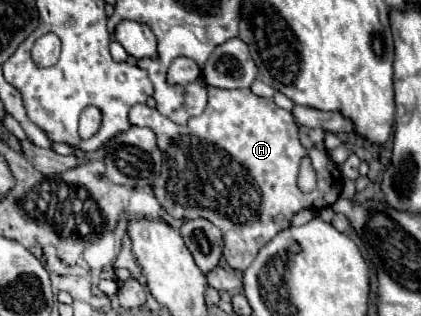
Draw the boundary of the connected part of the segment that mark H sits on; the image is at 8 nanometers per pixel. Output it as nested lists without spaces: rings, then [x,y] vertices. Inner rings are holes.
[[[209,87],[207,89],[207,97],[209,97],[209,103],[207,103],[207,109],[203,111],[203,115],[197,115],[197,117],[191,117],[185,125],[177,125],[173,123],[171,119],[167,119],[165,115],[161,115],[157,109],[149,109],[147,105],[135,105],[129,113],[129,121],[131,125],[141,125],[141,127],[151,127],[155,133],[157,133],[157,145],[159,149],[163,151],[163,167],[161,167],[161,173],[159,173],[159,179],[151,185],[157,201],[161,203],[161,207],[165,207],[165,211],[175,217],[175,219],[197,219],[197,217],[203,217],[203,219],[209,219],[213,225],[217,225],[223,233],[223,257],[227,259],[227,263],[233,267],[233,269],[239,269],[239,271],[245,271],[251,261],[255,259],[255,255],[259,253],[259,249],[269,243],[279,231],[287,229],[291,225],[291,217],[303,209],[323,209],[323,207],[329,207],[333,205],[339,195],[341,195],[341,187],[343,187],[343,177],[341,177],[341,171],[339,167],[331,161],[331,157],[327,155],[327,151],[315,151],[315,149],[305,149],[299,141],[299,127],[293,119],[293,115],[281,107],[275,105],[273,99],[263,99],[263,97],[257,97],[251,93],[251,89],[247,91],[223,91],[223,89],[215,89],[215,87]],[[303,157],[309,157],[311,159],[311,165],[317,173],[317,189],[311,191],[311,193],[301,193],[299,187],[297,187],[297,173],[299,173],[299,165],[301,165],[301,159]]]

